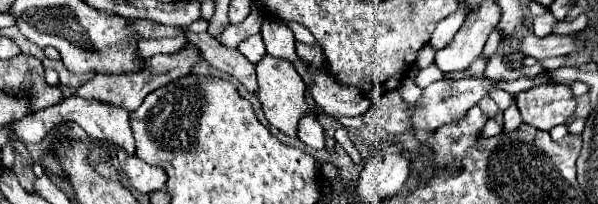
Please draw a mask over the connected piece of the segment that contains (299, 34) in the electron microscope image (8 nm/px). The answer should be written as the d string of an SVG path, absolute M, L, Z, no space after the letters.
M284 20L284 24L294 32L294 38L298 42L306 42L306 44L316 44L316 38L310 34L310 30L306 30L306 26L298 24L298 22L292 22L292 20Z

